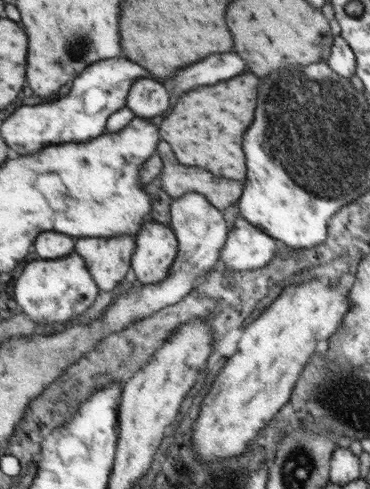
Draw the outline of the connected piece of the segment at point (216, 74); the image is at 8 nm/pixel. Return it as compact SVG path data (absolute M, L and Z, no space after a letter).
M212 54L208 60L196 62L192 68L184 68L180 76L172 76L168 80L158 78L162 84L174 90L190 90L192 86L210 86L220 80L228 80L244 70L244 62L236 54Z

